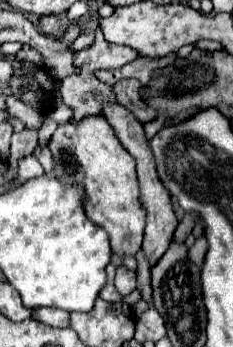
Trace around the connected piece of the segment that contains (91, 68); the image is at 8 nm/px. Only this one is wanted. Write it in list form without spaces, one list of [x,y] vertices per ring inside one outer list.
[[[99,27],[96,28],[94,34],[95,42],[89,48],[73,54],[73,60],[75,60],[73,64],[81,68],[81,74],[89,74],[101,68],[121,68],[137,58],[136,50],[128,46],[105,42]]]

